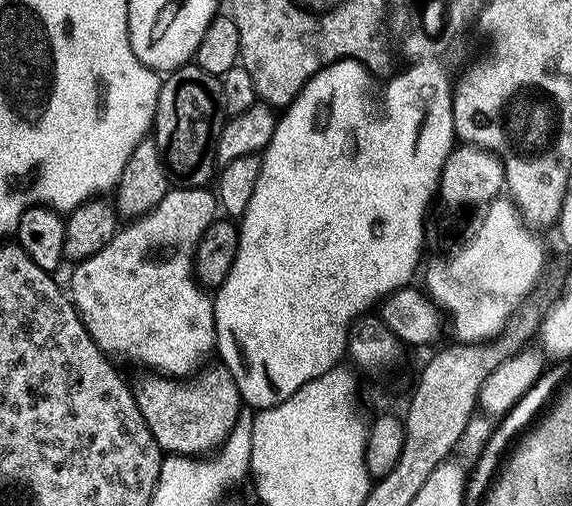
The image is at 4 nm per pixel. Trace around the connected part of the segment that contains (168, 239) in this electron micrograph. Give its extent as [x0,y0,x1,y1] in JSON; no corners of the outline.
[69,188,217,376]

